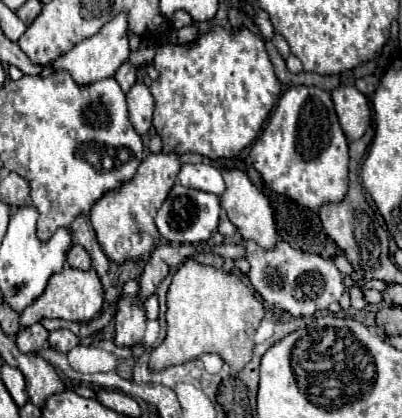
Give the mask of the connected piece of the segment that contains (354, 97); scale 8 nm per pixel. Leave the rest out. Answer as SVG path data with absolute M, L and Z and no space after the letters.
M338 86L332 90L332 100L344 134L350 140L362 138L366 126L370 124L370 106L366 96L360 94L354 86Z

